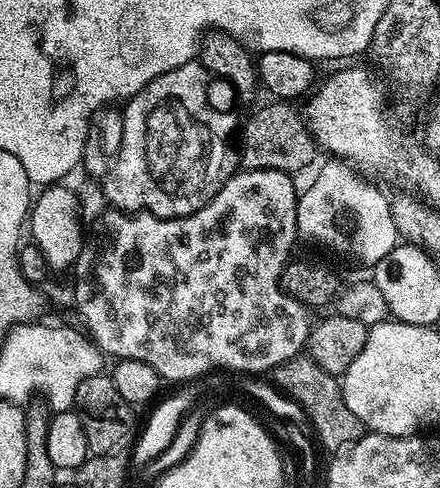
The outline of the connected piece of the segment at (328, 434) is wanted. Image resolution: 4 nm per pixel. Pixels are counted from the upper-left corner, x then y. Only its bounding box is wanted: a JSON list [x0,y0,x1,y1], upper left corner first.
[270,355,366,450]

